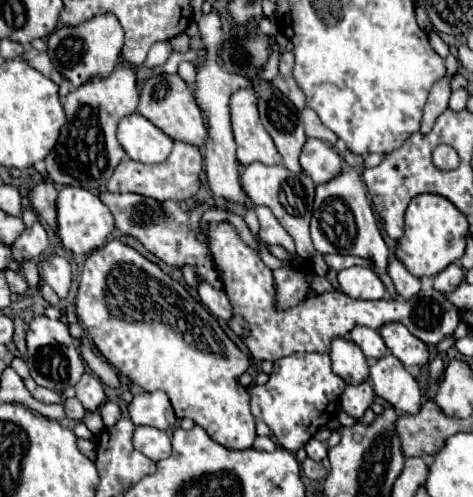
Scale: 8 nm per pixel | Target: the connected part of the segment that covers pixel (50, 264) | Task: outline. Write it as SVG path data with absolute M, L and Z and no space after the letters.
M50 255L46 261L40 263L42 279L56 291L60 299L66 299L70 285L72 285L72 269L64 257Z

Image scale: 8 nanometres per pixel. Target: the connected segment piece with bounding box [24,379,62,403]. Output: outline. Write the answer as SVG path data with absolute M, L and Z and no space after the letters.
M26 379L24 383L26 383L28 391L30 391L38 401L42 401L42 403L62 403L62 397L60 397L56 391L36 385L36 383L34 383L34 379Z

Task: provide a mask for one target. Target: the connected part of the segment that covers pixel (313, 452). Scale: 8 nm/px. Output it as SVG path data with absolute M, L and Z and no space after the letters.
M310 439L310 441L304 445L304 449L306 449L308 457L310 457L310 459L314 459L314 461L324 461L324 459L326 459L326 455L328 455L326 445L324 445L324 443L320 443L320 441L316 441L316 439Z

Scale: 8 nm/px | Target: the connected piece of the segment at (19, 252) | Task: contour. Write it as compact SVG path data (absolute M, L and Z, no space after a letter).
M36 221L32 227L28 227L12 245L12 255L16 261L26 261L32 257L38 257L40 253L44 253L48 247L48 235L46 229L40 221Z

